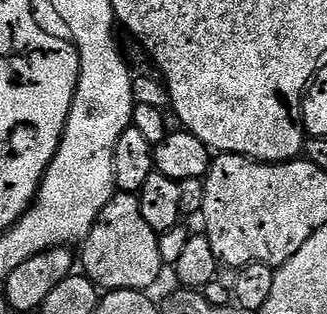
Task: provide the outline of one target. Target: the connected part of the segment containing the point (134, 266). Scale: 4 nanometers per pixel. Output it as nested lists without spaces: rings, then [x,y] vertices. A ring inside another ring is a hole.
[[[114,192],[113,198],[103,207],[95,227],[85,236],[79,249],[79,265],[84,276],[89,277],[93,284],[105,291],[115,289],[135,289],[149,291],[149,288],[161,277],[163,262],[159,255],[159,234],[143,219],[143,211],[139,211],[139,196],[135,193]]]

